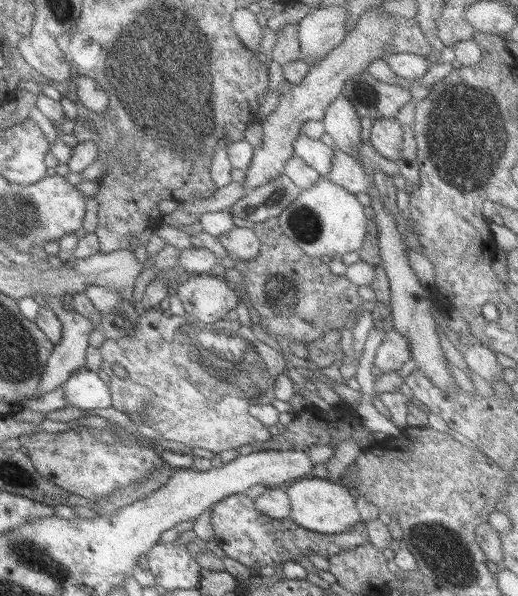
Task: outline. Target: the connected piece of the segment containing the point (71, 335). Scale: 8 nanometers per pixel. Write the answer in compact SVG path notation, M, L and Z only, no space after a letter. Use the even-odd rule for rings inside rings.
M45 293L42 295L48 308L51 309L53 314L55 314L55 316L59 319L62 333L59 343L54 346L53 351L49 354L42 372L42 376L38 380L36 392L41 395L46 392L51 392L53 388L63 384L73 373L86 368L84 361L85 350L87 350L87 346L89 346L87 337L93 328L98 328L97 326L92 326L92 322L87 320L84 316L77 314L75 311L65 311L62 308L62 304L59 303L58 296L54 297Z

